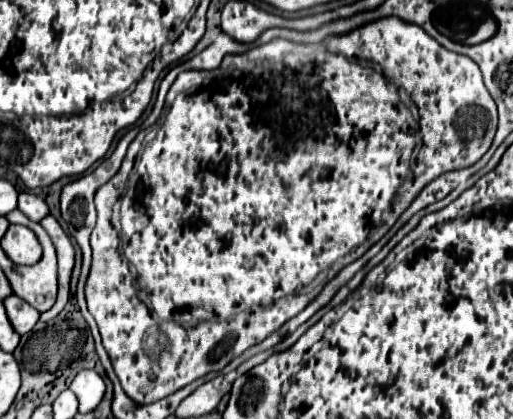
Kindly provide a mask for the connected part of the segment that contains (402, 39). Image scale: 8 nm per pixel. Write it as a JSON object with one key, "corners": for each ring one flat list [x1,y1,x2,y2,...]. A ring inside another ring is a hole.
{"corners":[[385,17,385,19,379,19,379,21,375,21,375,23,369,23,369,25,365,25,365,27,361,27,361,29,355,29,355,31,351,31,351,33,347,33,347,35,333,35,333,37,327,37,327,39,325,39,325,41,323,41,323,43,317,43,317,45,297,45,297,43,291,43,291,41,285,41,285,39,275,39,275,41,271,41,271,43,267,43,267,45,261,45,261,47,255,47,255,49,253,49,253,51,249,51,249,53,247,53,247,55,233,55,233,57,227,57,227,59,225,59,225,61,247,61,247,67,249,67,249,71,237,71,237,67,233,67,233,65,229,65,229,67,225,67,225,65,223,65,223,67,221,67,221,69,217,69,217,71,184,71,184,72,182,72,182,73,180,73,180,74,179,74,179,75,178,75,178,77,177,77,177,78,176,78,176,80,175,80,175,81,174,81,174,83,173,83,173,84,172,84,172,86,171,86,171,87,170,87,170,89,169,89,169,91,168,91,168,93,167,93,167,94,179,94,179,93,181,93,181,92,187,92,187,93,181,93,181,95,177,95,177,99,175,99,175,103,173,103,173,107,171,107,171,111,169,111,169,113,167,113,167,117,165,117,165,123,163,123,163,127,161,127,161,129,159,129,159,128,160,128,160,126,159,126,159,124,158,124,158,123,156,123,156,124,154,124,154,125,153,125,153,126,151,126,151,127,149,127,149,128,147,128,147,129,145,129,145,130,142,130,142,131,140,131,140,133,139,133,139,134,138,134,138,135,137,135,137,137,136,137,136,138,135,138,135,139,134,139,134,140,133,140,133,142,132,142,132,143,131,143,131,144,130,144,130,146,129,146,129,147,128,147,128,150,127,150,127,155,125,155,125,159,123,159,123,165,121,165,121,168,120,168,120,169,119,169,119,171,118,171,118,172,117,172,117,173,116,173,116,175,115,175,115,177,113,177,113,179,111,179,111,181,107,181,107,183,105,183,105,185,103,185,103,187,101,187,101,189,99,189,99,191,97,191,97,195,95,195,95,205,97,205,97,213,99,213,99,217,97,217,97,225,95,225,95,229,93,229,93,233,91,233,91,247,93,247,93,269,91,269,91,275,89,275,89,279,87,279,87,287,85,287,85,297,87,297,87,305,89,305,89,313,91,313,91,315,93,315,93,317,95,317,95,321,97,321,97,325,99,325,99,331,101,331,101,337,103,337,103,345,105,345,105,349,107,349,107,353,109,353,109,357,111,357,111,363,113,363,113,369,115,369,115,373,117,373,117,377,119,377,119,381,121,381,121,385,123,385,123,389,125,389,125,393,127,393,127,395,129,395,129,397,131,397,131,399,133,399,133,401,135,401,135,403,153,403,153,401,159,401,159,399,163,399,163,397,167,397,167,395,171,395,171,393,175,393,175,391,179,391,179,389,181,389,181,387,185,387,185,385,189,385,189,383,191,383,191,381,193,381,193,379,197,379,197,377,203,377,203,375,207,375,207,373,211,373,211,371,221,371,221,369,223,369,223,367,225,367,225,365,227,365,227,363,229,363,229,361,233,361,233,359,235,359,235,357,239,357,239,355,241,355,241,353,243,353,243,351,245,351,245,349,249,349,249,347,251,347,251,345,255,345,255,343,259,343,259,341,263,341,263,339,265,339,265,337,267,337,267,335,269,335,269,333,273,333,273,331,277,331,277,329,279,329,279,327,281,327,281,325,283,325,283,323,285,323,285,321,287,321,287,319,291,319,291,317,295,317,295,315,297,315,297,313,299,313,299,311,303,311,303,309,305,309,305,305,307,305,307,303,309,303,309,301,311,301,311,299,313,299,313,295,311,295,311,297,307,297,307,299,297,299,297,297,295,297,295,295,299,295,299,293,303,293,303,289,305,289,305,287,307,287,307,285,309,285,309,283,311,283,311,281,313,281,313,279,315,279,315,277,317,277,317,275,319,275,319,273,321,273,321,271,327,271,327,269,329,269,329,267,331,267,331,265,333,265,333,263,335,263,335,261,337,261,337,259,339,259,339,257,345,257,345,255,347,255,347,253,351,253,351,251,353,251,353,249,355,249,355,247,357,247,357,248,356,248,356,249,355,249,355,251,353,251,353,253,351,253,351,255,349,255,349,263,350,263,350,262,353,262,353,261,355,261,355,260,357,260,357,259,358,259,358,258,360,258,360,257,361,257,361,256,362,256,362,255,364,255,364,254,365,254,365,253,366,253,366,252,367,252,367,251,368,251,368,250,369,250,369,249,370,249,370,248,371,248,371,247,372,247,372,246,373,246,373,245,374,245,374,244,375,244,375,243,377,243,377,242,378,242,378,241,379,241,379,240,380,240,380,239,381,239,381,238,382,238,382,237,383,237,383,236,384,236,384,235,385,235,385,234,386,234,386,233,385,233,385,229,377,229,377,231,375,231,375,233,371,233,371,237,377,237,377,239,375,239,375,241,373,241,373,239,371,239,371,237,369,237,369,231,371,231,371,227,375,227,375,225,379,225,379,223,381,223,381,219,383,219,383,213,387,213,387,211,389,211,389,209,391,209,391,205,392,205,392,209,391,209,391,215,393,215,393,219,395,219,395,222,396,222,396,221,397,221,397,219,398,219,398,218,399,218,399,217,400,217,400,215,401,215,401,214,402,214,402,213,403,213,403,212,404,212,404,211,405,211,405,210,406,210,406,209,407,209,407,208,408,208,408,207,409,207,409,205,410,205,410,204,411,204,411,203,412,203,412,202,413,202,413,197,415,197,415,195,419,195,419,191,421,191,421,189,423,189,423,187,425,187,425,185,427,185,427,183,429,183,429,181,433,181,433,179,435,179,435,177,439,177,439,175,441,175,441,173,445,173,445,171,453,171,453,169,463,169,463,167,469,167,469,165,473,165,473,163,477,163,477,161,479,161,479,159,481,159,481,157,483,157,483,153,485,153,485,151,487,151,487,149,489,149,489,147,491,147,491,141,493,141,493,137,495,137,495,131,497,131,497,107,495,107,495,101,493,101,493,97,491,97,491,95,489,95,489,91,487,91,487,89,485,89,485,85,483,85,483,75,481,75,481,71,479,71,479,67,477,67,477,63,475,63,475,61,473,61,473,59,469,59,469,57,465,57,465,55,459,55,459,53,453,53,453,51,449,51,449,49,445,49,445,47,441,47,441,45,439,45,439,43,437,43,437,41,435,41,435,39,433,39,433,37,429,37,429,35,427,35,427,33,425,33,425,31,423,31,423,29,421,29,421,27,417,27,417,25,413,25,413,23,401,23,401,19,395,19,395,17],[377,71,385,71,385,75,389,75,389,79,393,79,393,83,397,83,397,87,401,87,401,89,405,89,405,91,409,91,409,99,413,99,413,103,414,103,414,104,415,104,415,105,416,105,416,107,417,107,417,108,418,108,418,109,420,109,420,110,421,110,421,120,420,120,420,123,421,123,421,124,420,124,420,128,419,128,419,129,418,129,418,130,419,130,419,131,417,131,417,129,415,129,415,125,417,125,417,123,415,123,415,121,413,121,413,117,411,117,411,113,409,113,409,111,407,111,407,109,405,109,405,105,403,105,403,103,401,103,401,101,399,101,399,91,397,91,397,87,395,87,395,85,391,85,391,83,389,83,389,81,387,81,387,79,385,79,385,77,383,77,383,75,381,75,381,73,377,73],[415,133,417,133,417,135,421,135,421,147,419,147,419,153,417,153,417,159,413,159,413,167,411,167,411,155,413,155,413,147,415,147,415,141,417,141,417,135,415,135],[120,197,121,197,121,233,119,233,119,234,118,234,118,232,117,232,117,231,113,231,113,227,109,227,109,215,113,215,113,205,115,205,115,203,117,203,117,202,118,202,118,201,119,201,119,199,120,199],[120,239,121,239,121,247,123,247,123,253,125,253,125,257,127,257,127,260,126,260,126,259,121,259,121,255,120,255,120,246,119,246,119,245,120,245],[139,291,145,291,145,293,147,293,147,303,143,303,143,301,141,301,141,299,139,299,139,297,137,297,137,295,139,295],[157,323,163,323,163,325,161,325,161,327,159,327,159,329,161,329,161,331,153,331,153,325,157,325]]}

